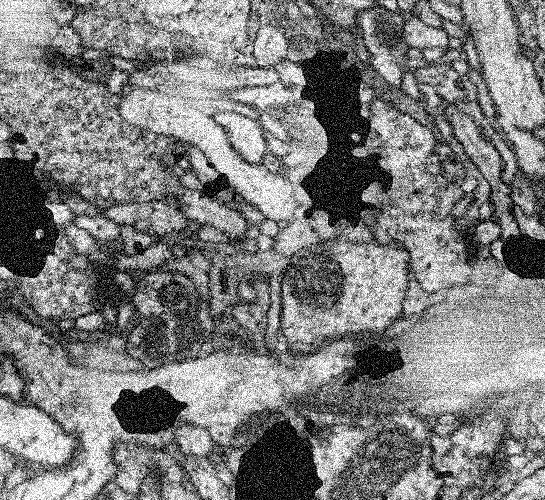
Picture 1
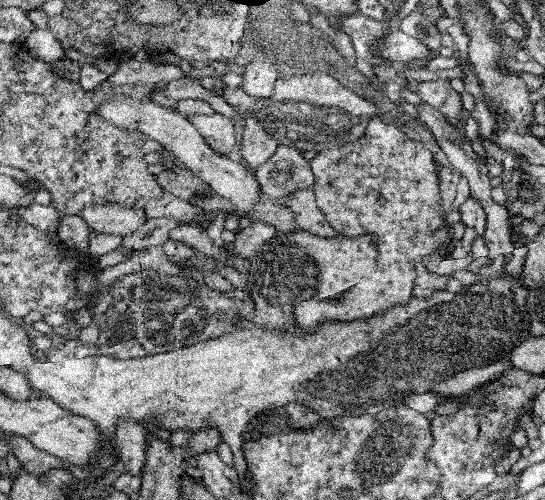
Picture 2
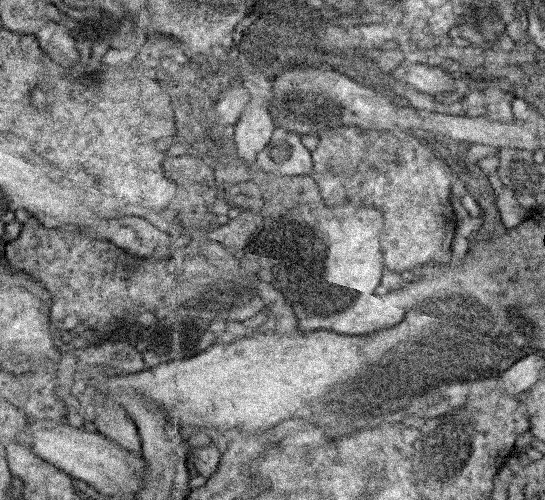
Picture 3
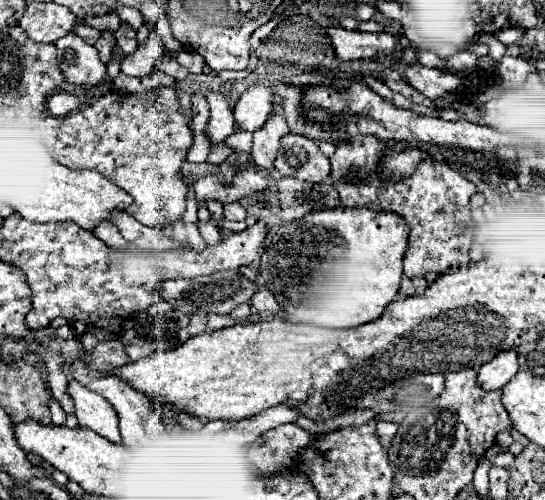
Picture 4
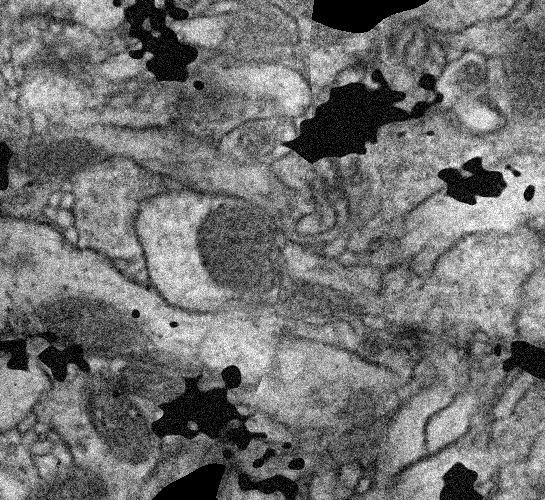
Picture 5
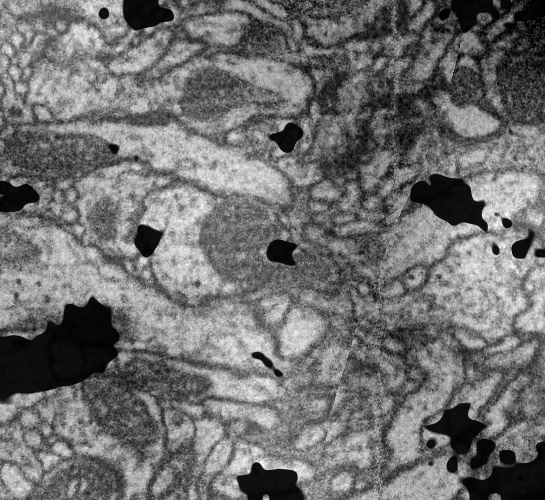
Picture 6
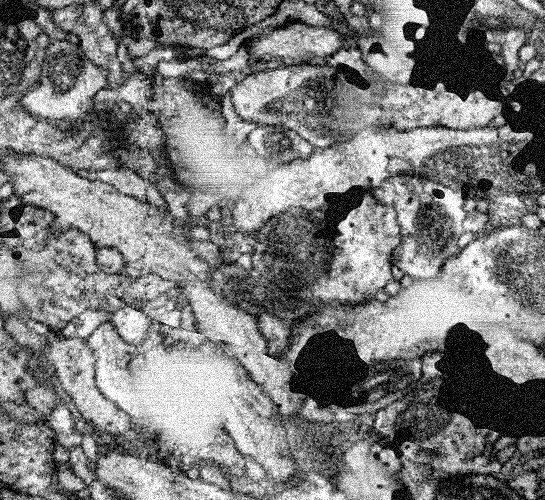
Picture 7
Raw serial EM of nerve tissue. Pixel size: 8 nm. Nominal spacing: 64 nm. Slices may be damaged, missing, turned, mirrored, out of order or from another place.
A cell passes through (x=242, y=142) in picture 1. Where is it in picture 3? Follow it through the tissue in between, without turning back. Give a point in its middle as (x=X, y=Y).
(x=230, y=107)

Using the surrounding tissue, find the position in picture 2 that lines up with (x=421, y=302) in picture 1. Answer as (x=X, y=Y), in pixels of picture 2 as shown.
(x=428, y=290)

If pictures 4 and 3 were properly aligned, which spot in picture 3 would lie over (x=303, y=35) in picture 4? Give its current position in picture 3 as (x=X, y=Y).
(x=285, y=28)

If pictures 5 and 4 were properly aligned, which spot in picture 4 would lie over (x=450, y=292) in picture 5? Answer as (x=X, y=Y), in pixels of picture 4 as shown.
(x=92, y=278)

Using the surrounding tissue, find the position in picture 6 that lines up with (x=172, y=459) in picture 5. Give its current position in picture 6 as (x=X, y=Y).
(x=177, y=456)

